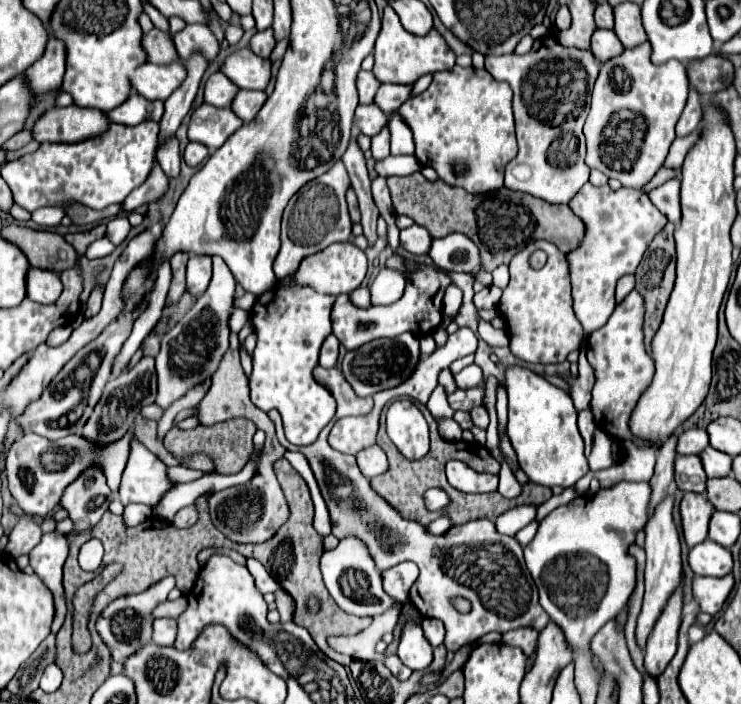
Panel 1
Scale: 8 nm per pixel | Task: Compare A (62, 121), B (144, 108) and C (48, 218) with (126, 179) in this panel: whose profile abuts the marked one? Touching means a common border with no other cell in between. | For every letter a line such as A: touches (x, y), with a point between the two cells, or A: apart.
A: touches (78, 141)
B: touches (136, 124)
C: touches (49, 206)

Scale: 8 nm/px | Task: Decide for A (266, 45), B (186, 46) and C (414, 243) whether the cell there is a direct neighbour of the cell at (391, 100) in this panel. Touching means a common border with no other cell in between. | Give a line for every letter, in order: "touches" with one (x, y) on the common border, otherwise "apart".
A: apart
B: apart
C: apart

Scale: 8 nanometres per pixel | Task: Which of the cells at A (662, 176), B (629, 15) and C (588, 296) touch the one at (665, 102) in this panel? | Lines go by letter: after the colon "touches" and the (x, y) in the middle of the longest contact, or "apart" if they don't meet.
A: touches (652, 177)
B: touches (637, 45)
C: touches (631, 188)

